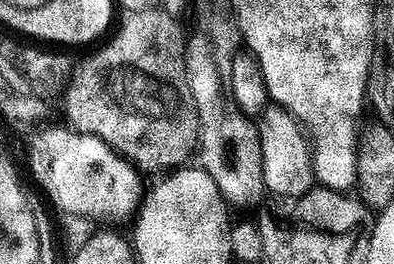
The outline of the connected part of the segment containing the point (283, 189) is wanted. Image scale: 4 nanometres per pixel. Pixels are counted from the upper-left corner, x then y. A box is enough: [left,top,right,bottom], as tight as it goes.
[258,103,314,198]

